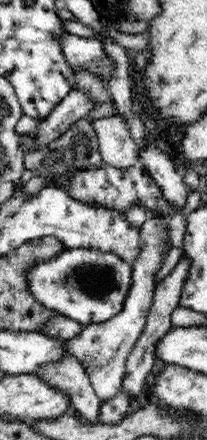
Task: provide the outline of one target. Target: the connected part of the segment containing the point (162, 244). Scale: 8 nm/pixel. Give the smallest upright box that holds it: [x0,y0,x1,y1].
[58,215,172,400]

